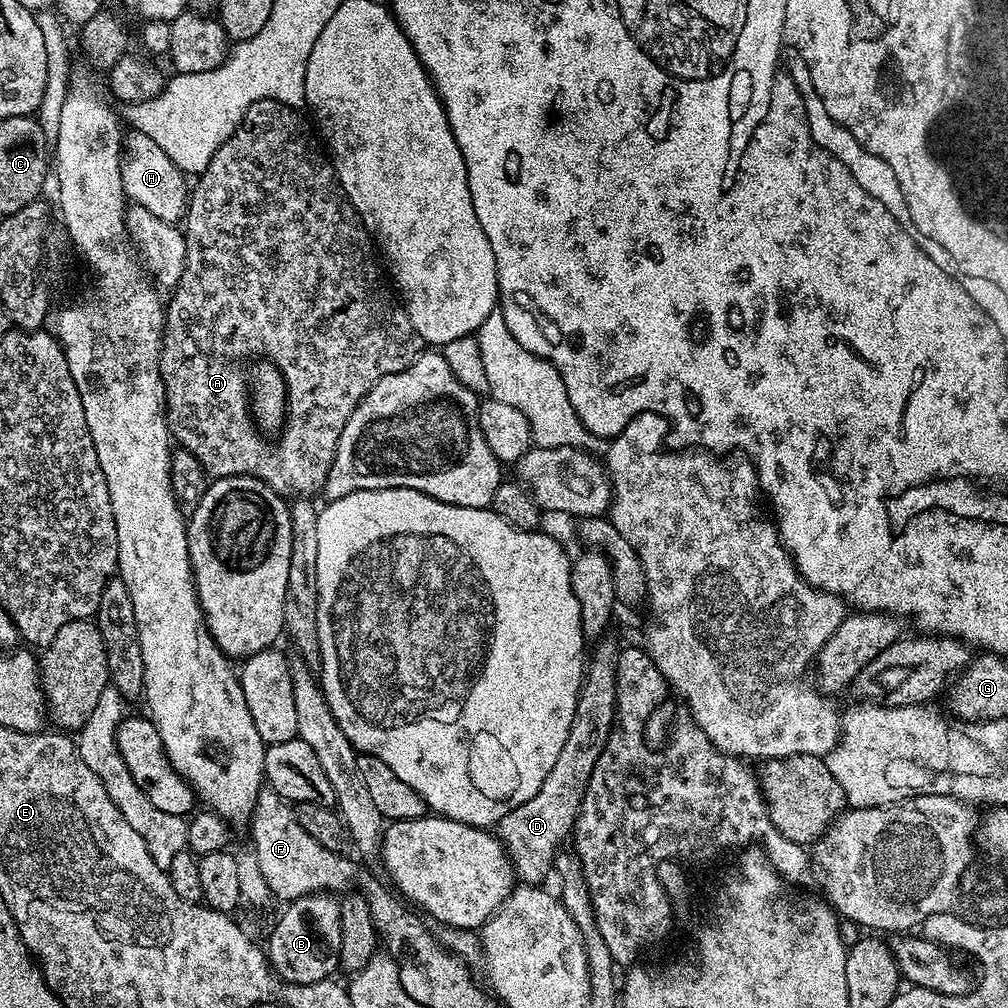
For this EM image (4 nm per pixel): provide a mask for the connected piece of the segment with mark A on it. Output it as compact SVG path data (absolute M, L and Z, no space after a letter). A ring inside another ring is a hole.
M277 100L254 102L254 106L246 110L232 137L217 150L214 158L210 158L210 166L206 166L206 170L200 173L195 181L188 197L186 219L182 224L186 242L186 270L182 274L180 285L171 293L172 301L169 299L166 304L160 373L164 383L166 419L171 439L179 447L190 450L202 463L211 479L253 475L281 494L290 490L300 492L296 494L301 497L312 498L315 497L315 492L323 493L324 483L330 474L330 465L336 457L342 430L350 414L354 414L356 407L364 401L364 395L384 376L409 368L420 357L420 353L425 351L426 345L418 330L414 330L403 303L386 283L386 276L382 271L372 237L360 223L356 211L352 209L352 203L344 197L344 192L336 181L336 170L332 167L329 157L312 145L312 136L308 133L307 126L300 121L300 115L297 109L280 104ZM243 356L256 356L252 358L263 358L269 364L276 364L284 376L288 388L288 418L284 421L281 436L278 438L281 439L274 448L262 440L263 433L252 421L250 376L246 371L246 364L244 368Z

